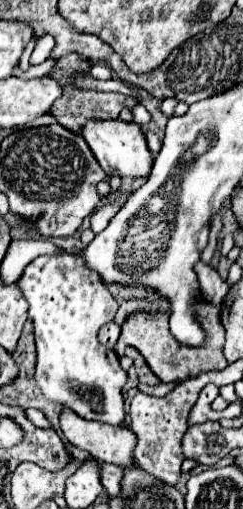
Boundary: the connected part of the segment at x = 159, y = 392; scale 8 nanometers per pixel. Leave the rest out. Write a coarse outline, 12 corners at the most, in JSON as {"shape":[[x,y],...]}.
{"shape":[[159,383],[151,385],[137,385],[141,393],[153,397],[165,397],[175,383]]}

